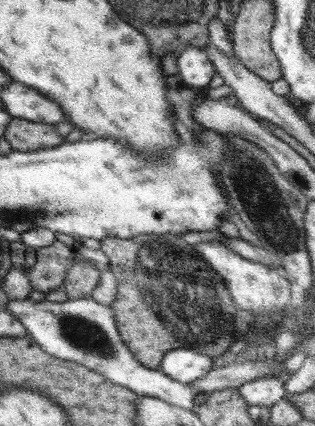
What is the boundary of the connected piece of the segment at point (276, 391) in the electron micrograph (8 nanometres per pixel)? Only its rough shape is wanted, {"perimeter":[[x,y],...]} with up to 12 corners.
{"perimeter":[[277,377],[237,389],[249,405],[271,407],[286,396]]}

